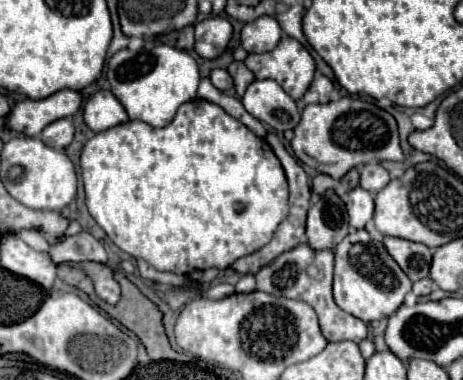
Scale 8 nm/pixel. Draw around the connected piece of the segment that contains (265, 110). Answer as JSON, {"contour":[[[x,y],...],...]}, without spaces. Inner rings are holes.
{"contour":[[[274,80],[252,82],[242,98],[242,104],[254,118],[278,132],[294,130],[300,122],[296,102]]]}

